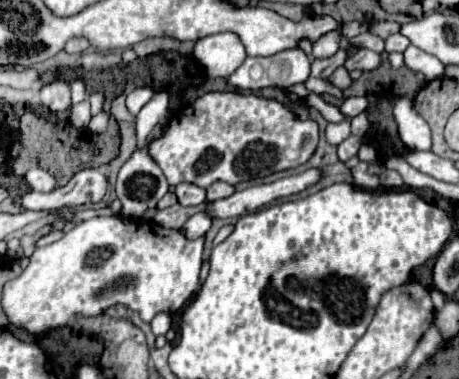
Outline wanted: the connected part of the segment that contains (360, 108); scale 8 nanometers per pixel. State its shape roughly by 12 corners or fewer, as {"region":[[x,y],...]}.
{"region":[[344,100],[340,112],[348,118],[358,116],[368,106],[368,100]]}

